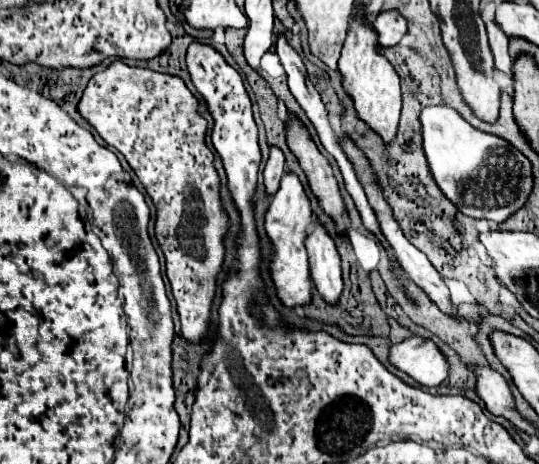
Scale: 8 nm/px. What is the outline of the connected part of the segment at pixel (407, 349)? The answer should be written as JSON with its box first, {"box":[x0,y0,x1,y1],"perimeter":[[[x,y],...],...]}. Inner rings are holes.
{"box":[390,335,450,387],"perimeter":[[[412,335],[390,347],[390,361],[424,387],[440,385],[450,375],[450,363],[440,347],[426,337]]]}

